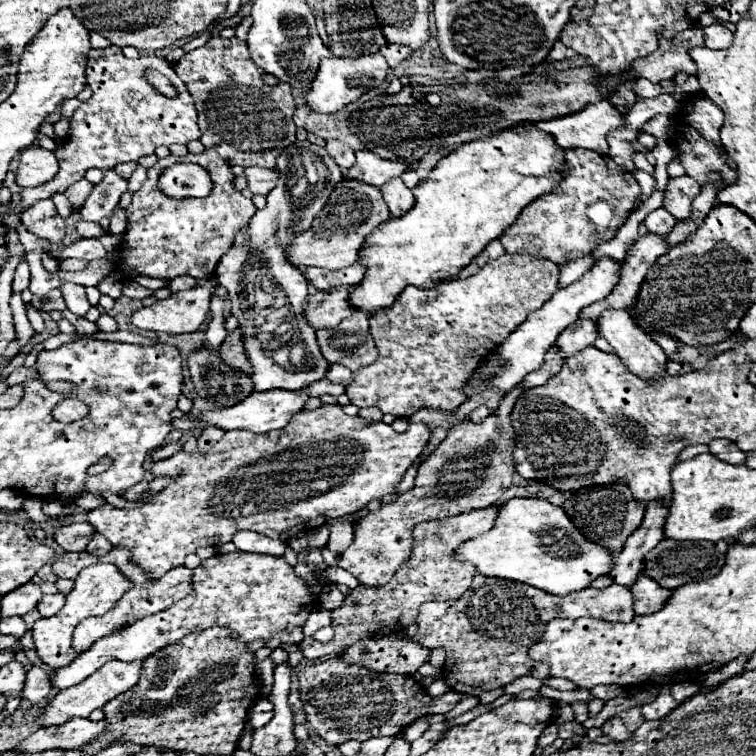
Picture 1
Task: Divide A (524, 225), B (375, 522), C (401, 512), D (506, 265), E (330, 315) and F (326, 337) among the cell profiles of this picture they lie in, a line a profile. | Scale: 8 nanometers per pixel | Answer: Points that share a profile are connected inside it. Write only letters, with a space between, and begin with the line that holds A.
A
B C
D
E
F

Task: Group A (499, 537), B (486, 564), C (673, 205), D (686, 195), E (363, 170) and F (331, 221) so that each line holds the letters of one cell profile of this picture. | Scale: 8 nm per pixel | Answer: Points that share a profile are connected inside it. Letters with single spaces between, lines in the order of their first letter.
A B
C D
E
F

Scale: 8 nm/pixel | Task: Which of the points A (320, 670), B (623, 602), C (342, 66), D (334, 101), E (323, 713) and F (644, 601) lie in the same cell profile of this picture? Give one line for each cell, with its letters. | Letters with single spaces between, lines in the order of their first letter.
A E
B
C D
F

